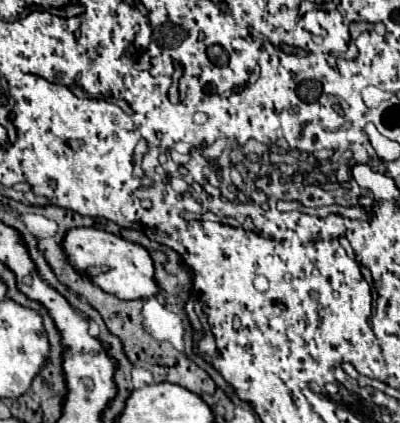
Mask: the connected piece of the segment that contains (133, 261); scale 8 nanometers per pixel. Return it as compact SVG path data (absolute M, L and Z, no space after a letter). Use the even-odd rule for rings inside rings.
M75 227L69 229L61 241L61 249L67 255L69 265L85 279L101 287L105 293L111 293L119 299L143 299L157 293L157 285L153 281L153 263L149 253L131 241L125 241L113 233L95 227ZM89 267L105 267L105 273L89 275Z

